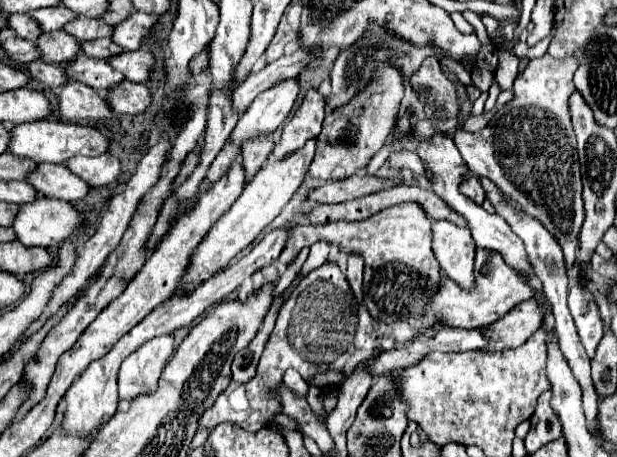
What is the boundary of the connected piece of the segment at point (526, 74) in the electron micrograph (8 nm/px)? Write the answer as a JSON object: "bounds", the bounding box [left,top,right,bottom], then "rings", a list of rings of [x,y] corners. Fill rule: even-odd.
{"bounds":[453,55,583,269],"rings":[[[543,55],[539,59],[531,59],[525,71],[515,79],[513,93],[515,97],[503,105],[503,119],[491,119],[487,129],[477,133],[467,133],[457,129],[453,133],[453,141],[473,175],[481,175],[491,179],[505,197],[515,199],[521,209],[537,217],[561,243],[567,269],[575,263],[575,249],[579,243],[579,229],[583,223],[583,201],[581,201],[581,173],[579,173],[579,157],[577,157],[577,141],[571,127],[571,117],[567,109],[569,95],[575,91],[573,73],[575,73],[575,59],[553,59],[551,55]]]}

